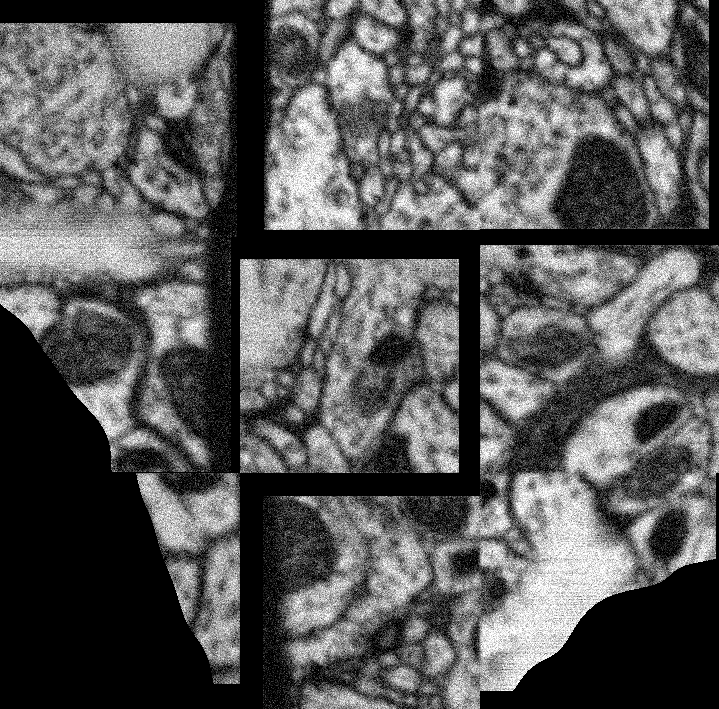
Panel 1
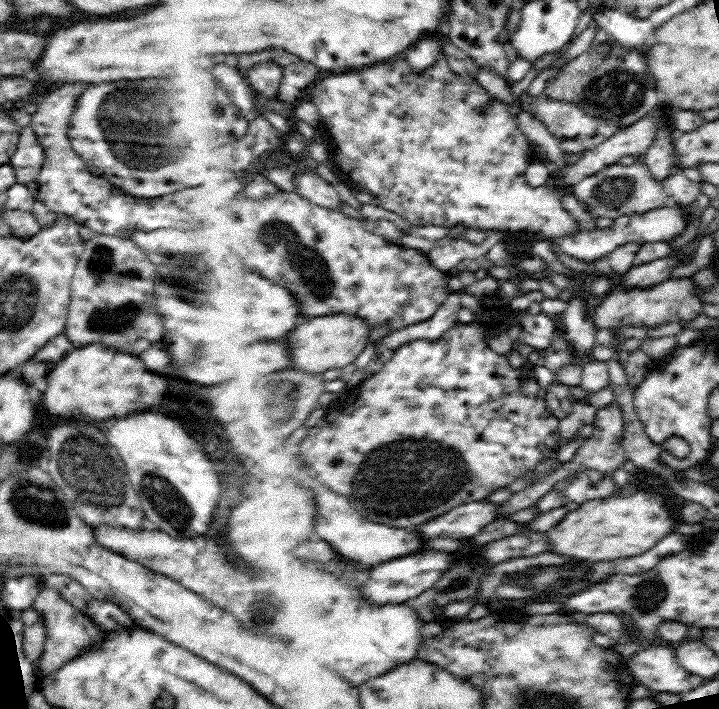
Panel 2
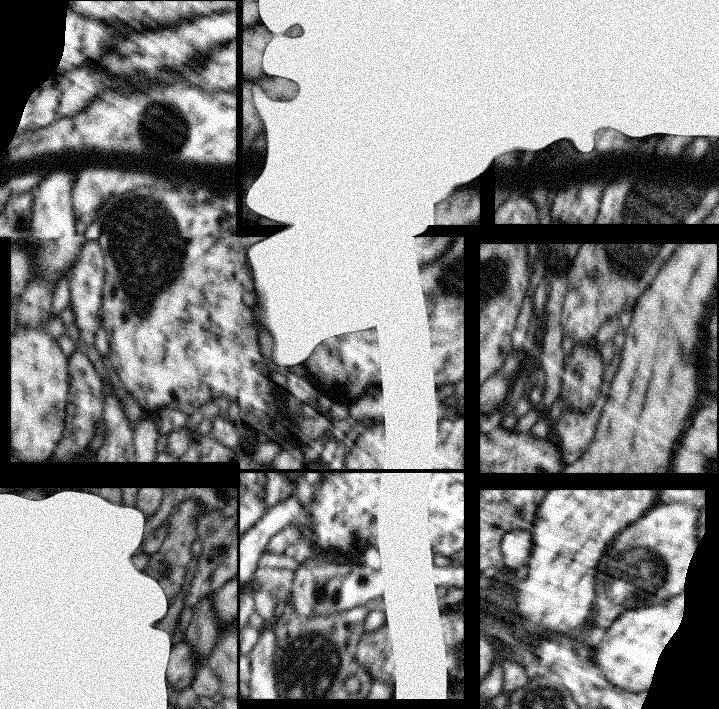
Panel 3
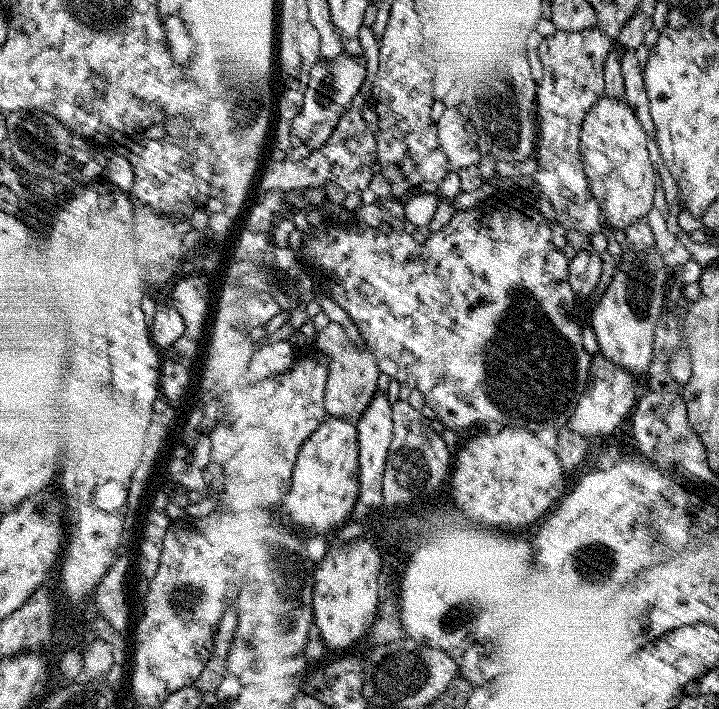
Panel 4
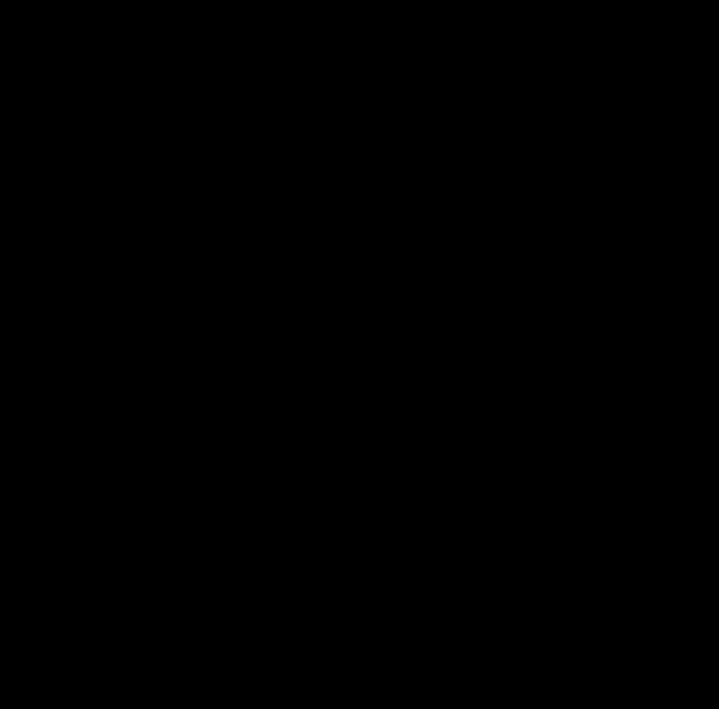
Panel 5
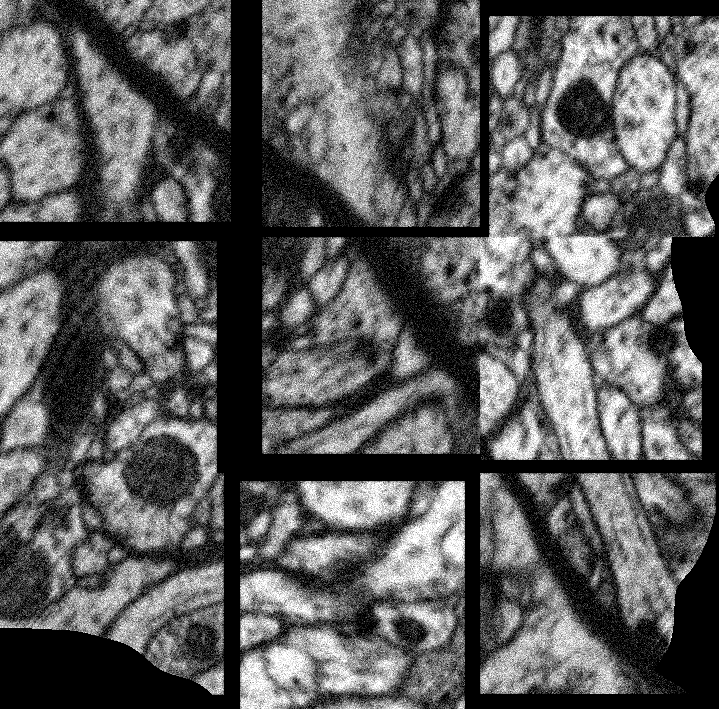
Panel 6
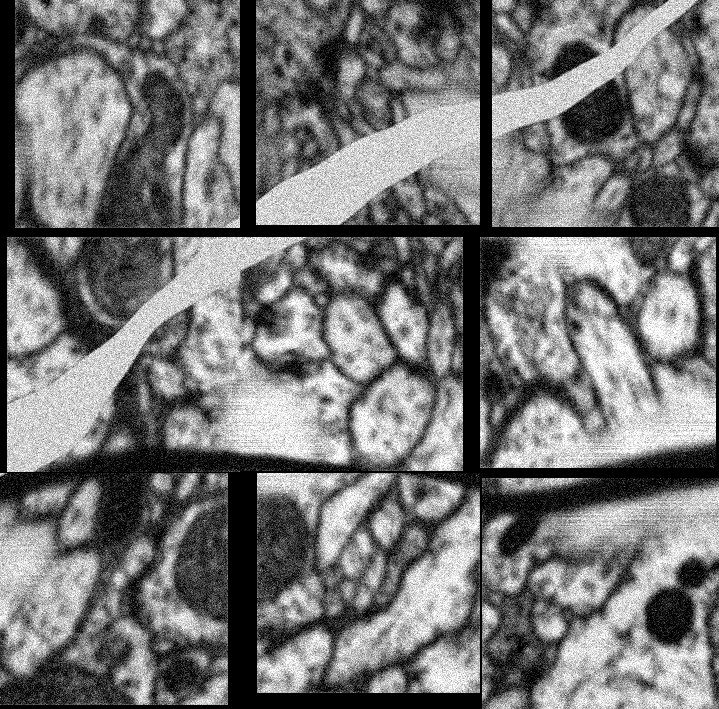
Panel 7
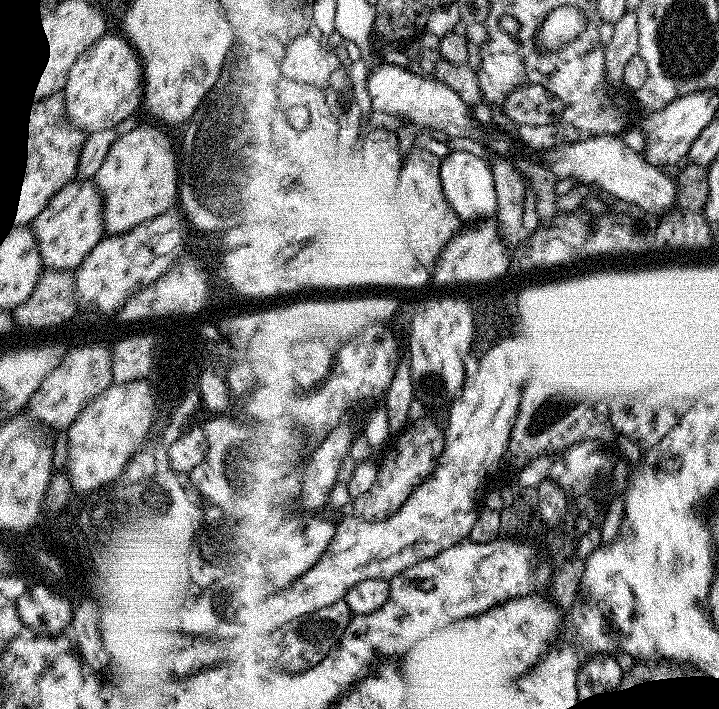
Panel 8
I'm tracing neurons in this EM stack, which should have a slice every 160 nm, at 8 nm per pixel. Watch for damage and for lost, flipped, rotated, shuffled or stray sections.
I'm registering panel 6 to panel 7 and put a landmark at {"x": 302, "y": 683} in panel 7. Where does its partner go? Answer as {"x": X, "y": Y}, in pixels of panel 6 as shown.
{"x": 167, "y": 581}

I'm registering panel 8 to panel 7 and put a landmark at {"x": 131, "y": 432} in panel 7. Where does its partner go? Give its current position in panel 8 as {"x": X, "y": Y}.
{"x": 175, "y": 302}

